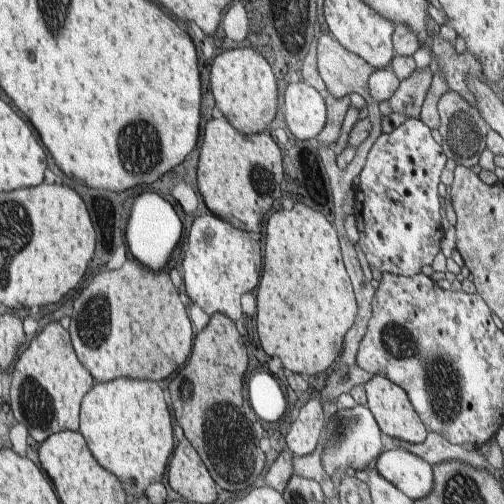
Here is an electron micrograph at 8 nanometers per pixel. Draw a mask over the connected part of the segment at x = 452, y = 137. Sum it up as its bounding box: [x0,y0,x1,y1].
[438,91,489,167]

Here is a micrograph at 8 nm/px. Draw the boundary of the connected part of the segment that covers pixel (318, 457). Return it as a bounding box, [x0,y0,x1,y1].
[292,441,339,499]

